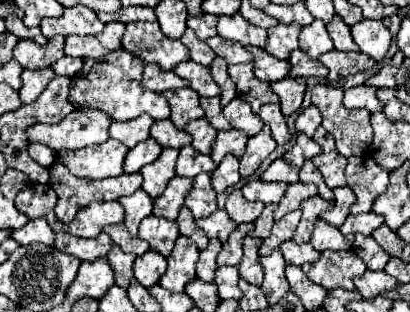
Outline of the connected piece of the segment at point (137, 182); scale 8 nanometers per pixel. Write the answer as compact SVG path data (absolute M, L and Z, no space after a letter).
M56 161L50 167L50 185L58 195L58 205L56 205L56 215L60 221L68 223L74 219L74 215L78 213L78 209L88 207L92 201L118 201L124 195L132 195L136 189L140 189L142 185L142 175L134 173L134 175L120 175L120 177L112 177L112 179L100 179L100 181L90 181L90 179L80 179L76 175L72 175L60 161Z

